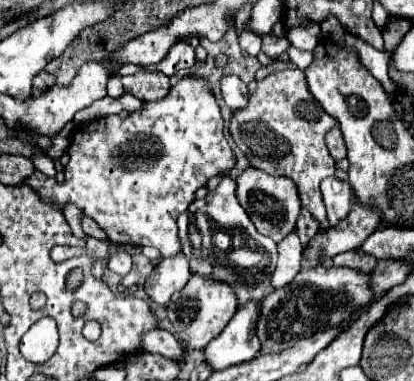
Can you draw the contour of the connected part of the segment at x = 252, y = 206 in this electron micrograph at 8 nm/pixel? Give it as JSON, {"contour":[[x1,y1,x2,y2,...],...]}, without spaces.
{"contour":[[247,167,237,177,237,199,247,211,249,219,255,223,257,231,271,237,275,243,285,239,295,229,295,221,301,211,301,201,295,183,289,177,273,177,269,173,263,173,261,169]]}

